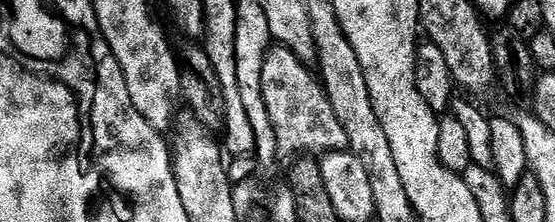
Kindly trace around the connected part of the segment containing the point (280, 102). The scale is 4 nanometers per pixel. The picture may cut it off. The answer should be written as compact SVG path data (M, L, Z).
M276 44L270 47L264 60L261 84L265 108L268 109L269 120L276 130L278 149L284 155L323 152L328 148L342 147L347 141L345 128L341 128L333 112L333 104L329 104L322 81L312 71L311 74L307 71L306 64L293 51Z

